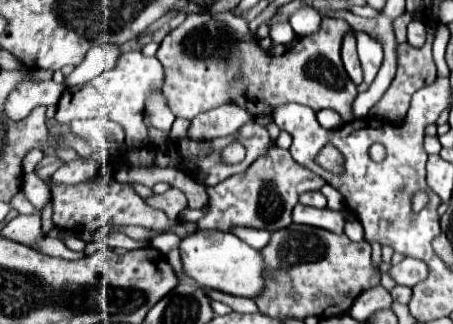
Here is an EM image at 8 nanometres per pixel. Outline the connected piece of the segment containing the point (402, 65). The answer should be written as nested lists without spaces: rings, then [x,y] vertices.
[[[428,27],[427,40],[423,47],[412,47],[412,45],[408,45],[408,43],[400,43],[400,45],[398,45],[396,77],[394,77],[392,85],[388,87],[388,91],[382,95],[382,99],[370,109],[369,117],[388,121],[388,119],[402,117],[402,115],[408,113],[412,95],[414,95],[418,89],[422,89],[422,87],[426,85],[426,79],[428,79],[430,75],[436,75],[436,67],[434,67],[434,59],[432,55],[432,42],[435,32],[436,27]]]

